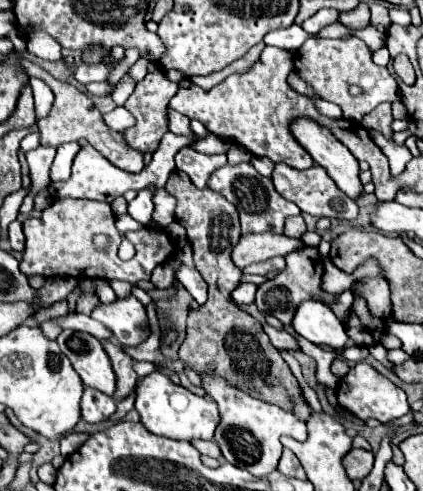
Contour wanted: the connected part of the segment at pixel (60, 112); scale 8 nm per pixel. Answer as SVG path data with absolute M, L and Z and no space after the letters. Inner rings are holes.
M21 59L19 61L19 69L27 75L27 77L37 77L41 81L45 81L51 91L55 93L55 107L51 109L49 117L47 119L41 119L37 123L39 127L39 133L41 133L41 143L43 145L53 145L53 147L59 147L61 143L67 143L67 141L75 141L75 139L87 139L89 145L93 145L105 159L109 159L115 167L123 169L123 171L131 171L131 173L137 173L145 167L145 161L143 161L143 153L129 147L127 141L125 141L125 135L121 131L113 131L105 125L103 121L103 115L99 113L99 109L93 105L93 101L75 85L69 85L69 83L63 83L63 81L57 81L55 77L51 77L45 69L41 69L39 65L27 61L27 59Z

